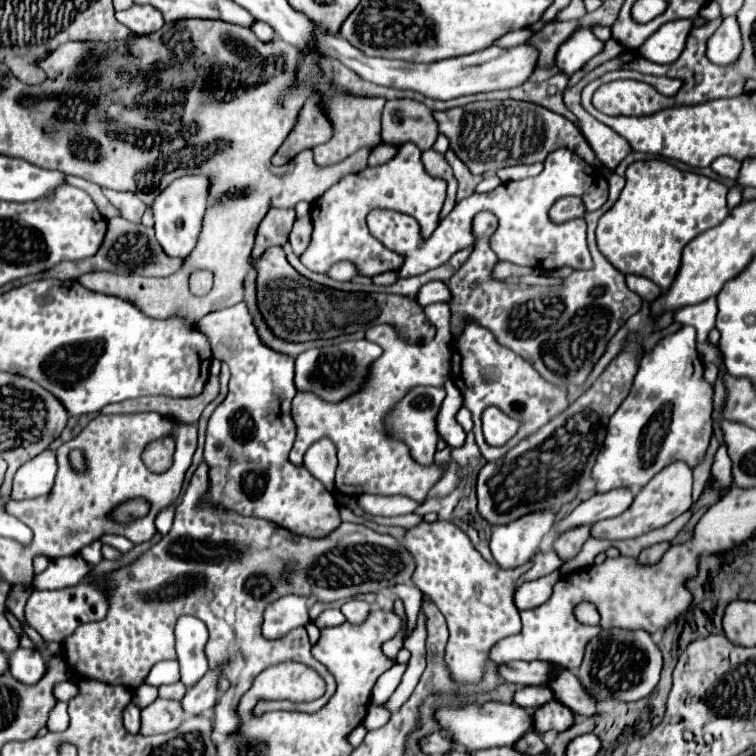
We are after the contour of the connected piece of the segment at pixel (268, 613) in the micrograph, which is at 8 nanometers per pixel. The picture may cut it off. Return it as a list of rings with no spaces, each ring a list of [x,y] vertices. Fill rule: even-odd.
[[[284,595],[266,607],[262,633],[266,639],[278,639],[308,621],[308,599],[302,595]]]

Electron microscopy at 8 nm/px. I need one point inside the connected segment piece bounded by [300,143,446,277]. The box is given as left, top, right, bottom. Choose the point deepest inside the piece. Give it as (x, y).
(339, 217)

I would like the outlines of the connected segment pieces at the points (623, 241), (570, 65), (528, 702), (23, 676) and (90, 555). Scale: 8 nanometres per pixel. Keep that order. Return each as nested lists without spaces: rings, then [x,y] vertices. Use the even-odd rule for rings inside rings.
[[[634,161],[626,169],[626,185],[618,203],[606,213],[606,229],[596,231],[596,243],[600,253],[620,273],[646,277],[662,291],[668,291],[680,269],[682,249],[694,239],[694,233],[690,235],[688,227],[704,227],[706,231],[720,225],[726,215],[724,183],[680,171],[666,161]]]
[[[576,31],[570,39],[566,39],[556,53],[556,65],[566,75],[572,75],[578,71],[588,59],[592,59],[600,49],[604,47],[602,41],[598,41],[590,31]]]
[[[522,687],[514,693],[514,703],[518,703],[524,709],[534,709],[534,707],[542,707],[542,703],[552,701],[554,695],[548,687]]]
[[[16,649],[8,655],[8,671],[22,683],[32,685],[44,675],[46,663],[44,657],[34,649]]]
[[[95,541],[92,544],[84,547],[79,555],[84,557],[88,563],[92,563],[92,565],[98,565],[100,561],[102,561],[102,553],[101,549],[104,546],[100,541]]]

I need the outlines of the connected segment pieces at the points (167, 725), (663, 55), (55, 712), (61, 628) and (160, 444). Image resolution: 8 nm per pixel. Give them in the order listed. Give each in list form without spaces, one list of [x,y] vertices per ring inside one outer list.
[[[156,699],[140,713],[140,735],[158,735],[178,727],[184,713],[180,711],[180,703],[168,699]]]
[[[678,19],[666,23],[644,41],[638,53],[654,63],[674,63],[686,45],[686,37],[690,29],[692,29],[690,19]]]
[[[58,701],[56,707],[52,709],[50,713],[50,719],[48,719],[48,729],[50,731],[64,731],[68,727],[68,705]]]
[[[78,583],[74,587],[64,587],[56,591],[32,591],[24,609],[24,621],[28,627],[36,629],[44,641],[64,641],[82,623],[102,621],[106,617],[108,601],[100,587],[92,583]]]
[[[162,437],[148,443],[148,447],[142,453],[142,461],[150,471],[164,473],[172,465],[172,455],[174,455],[174,439]]]

